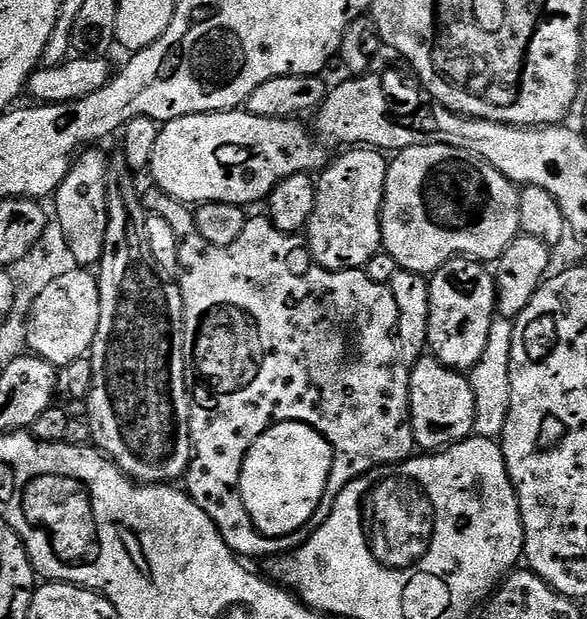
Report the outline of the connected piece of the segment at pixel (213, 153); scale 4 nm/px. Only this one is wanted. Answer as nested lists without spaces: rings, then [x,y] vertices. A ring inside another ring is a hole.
[[[247,111],[191,113],[178,121],[169,121],[163,126],[162,136],[156,144],[155,188],[192,207],[199,207],[205,201],[230,203],[241,207],[248,207],[251,201],[267,202],[268,195],[278,183],[282,183],[282,179],[299,173],[312,175],[325,168],[323,147],[316,145],[315,136],[308,137],[307,131],[300,129],[300,123],[296,119],[266,121]]]

